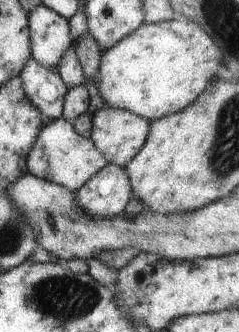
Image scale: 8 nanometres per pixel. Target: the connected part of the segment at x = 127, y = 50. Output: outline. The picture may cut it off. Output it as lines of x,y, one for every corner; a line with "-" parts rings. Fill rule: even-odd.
185,17
151,24
143,23
119,43
102,51
99,73
94,78
96,93
105,101
105,106
131,111
150,122
157,121
191,105
211,85
211,81
217,79
222,64
223,55
219,45
197,23

